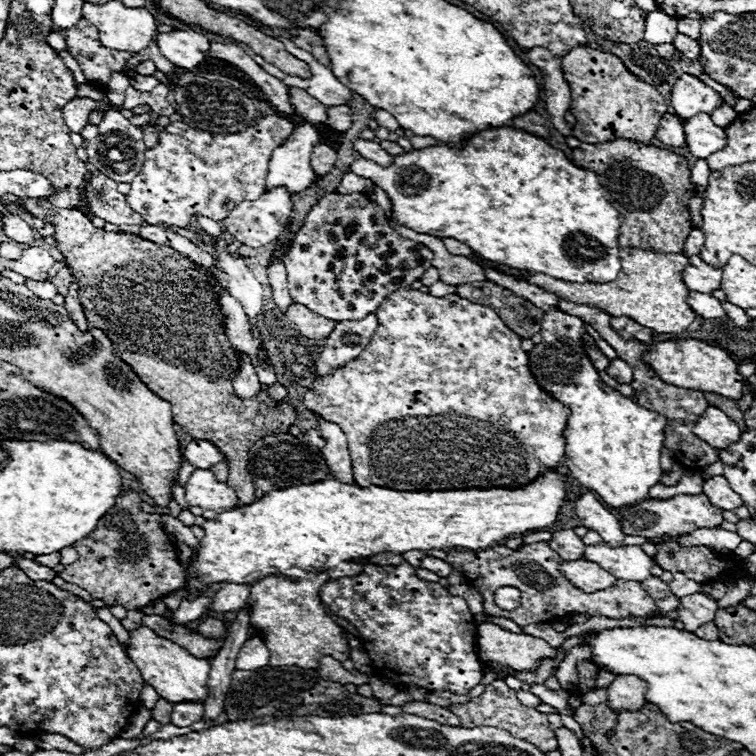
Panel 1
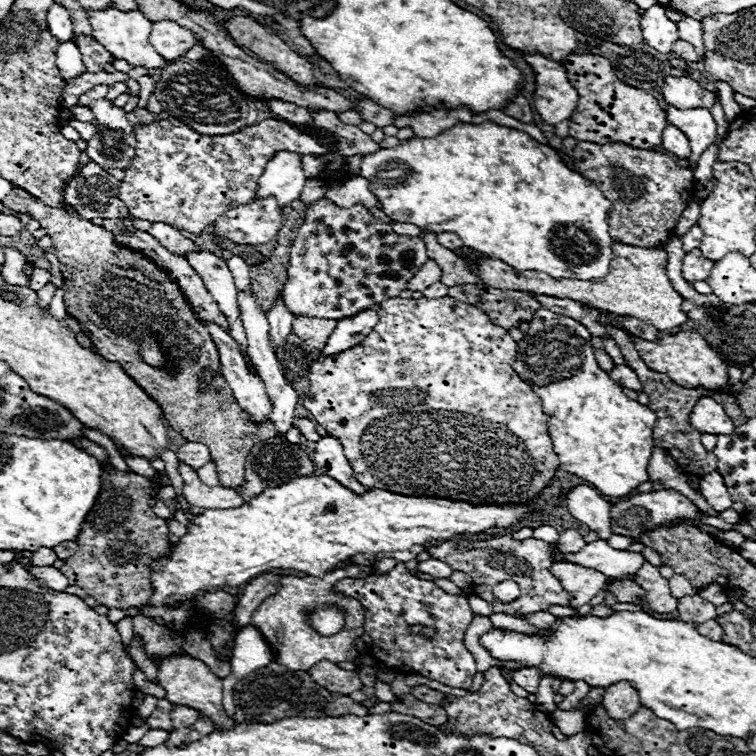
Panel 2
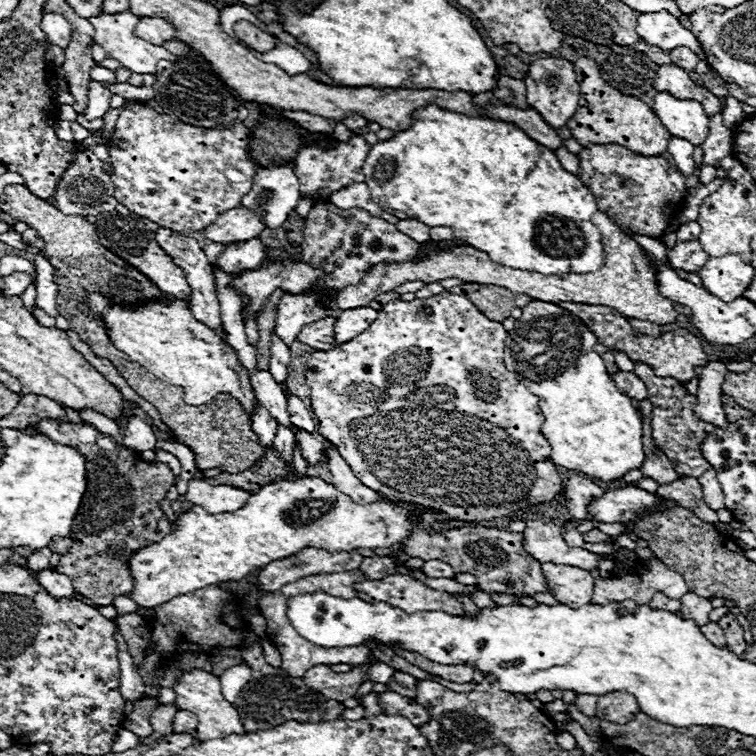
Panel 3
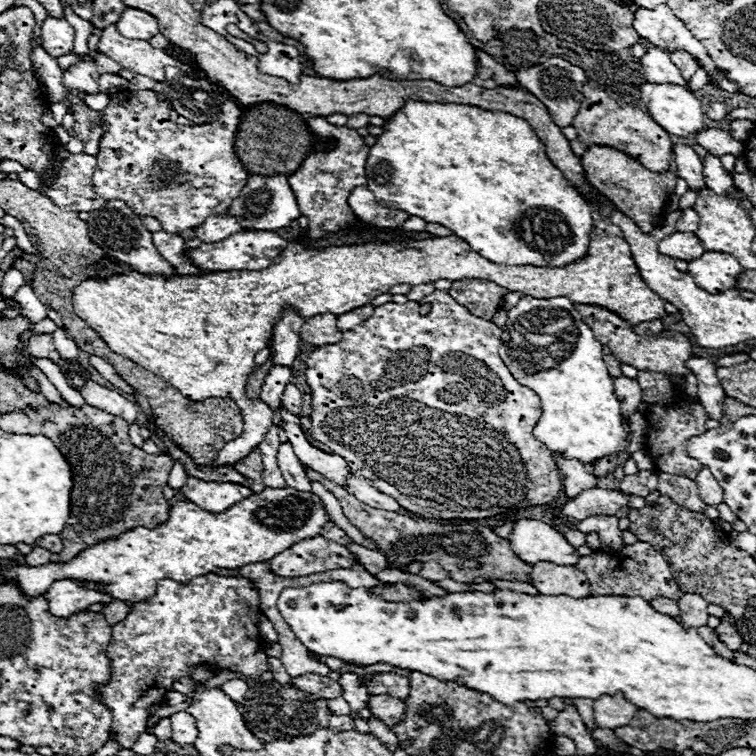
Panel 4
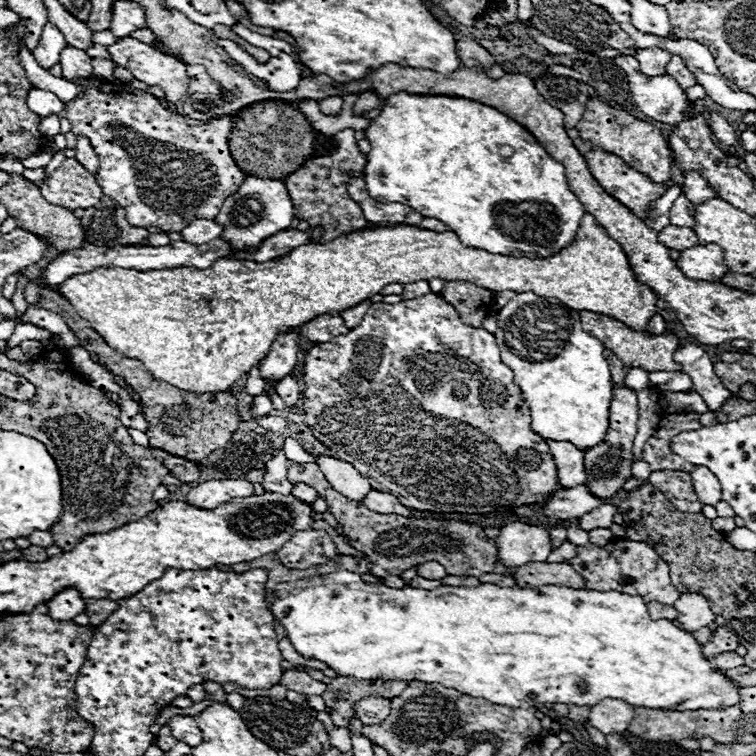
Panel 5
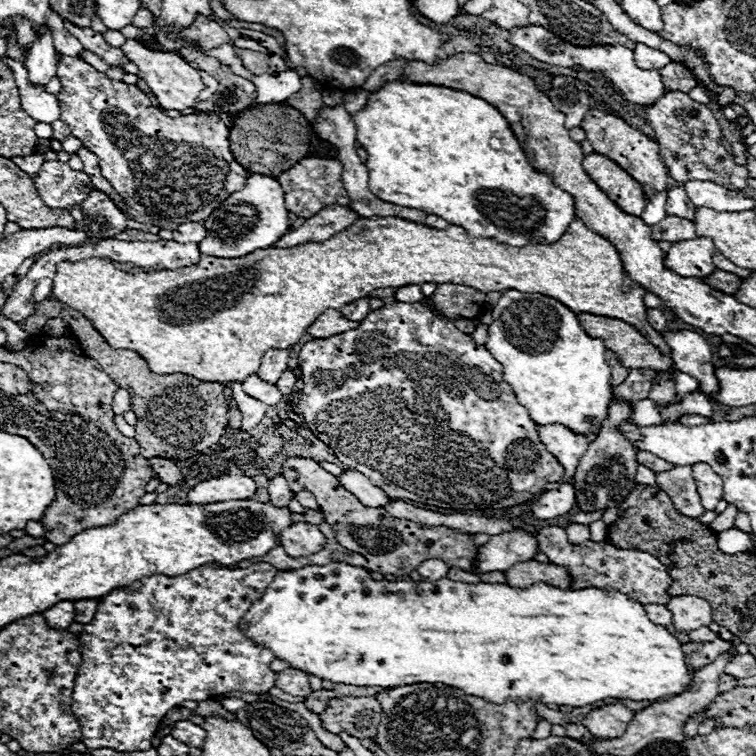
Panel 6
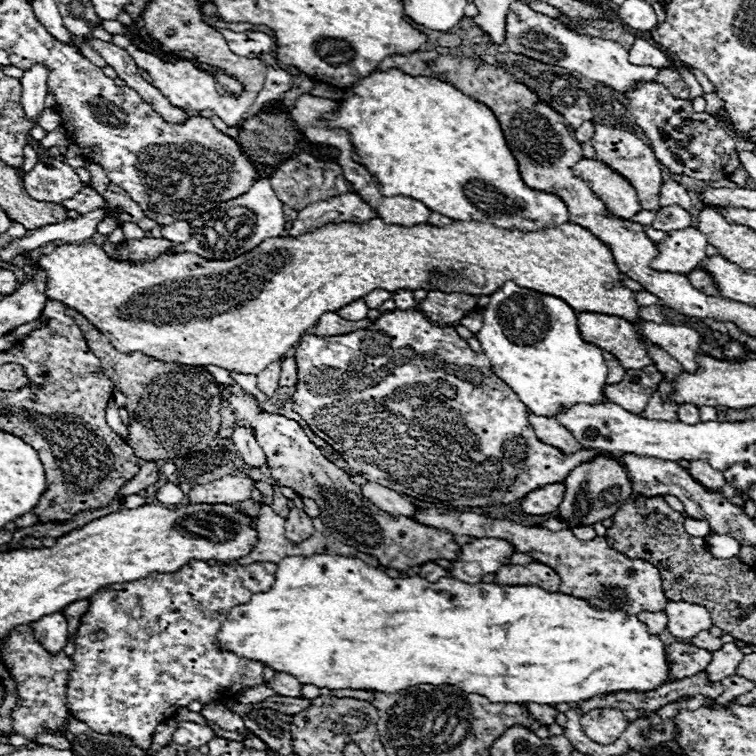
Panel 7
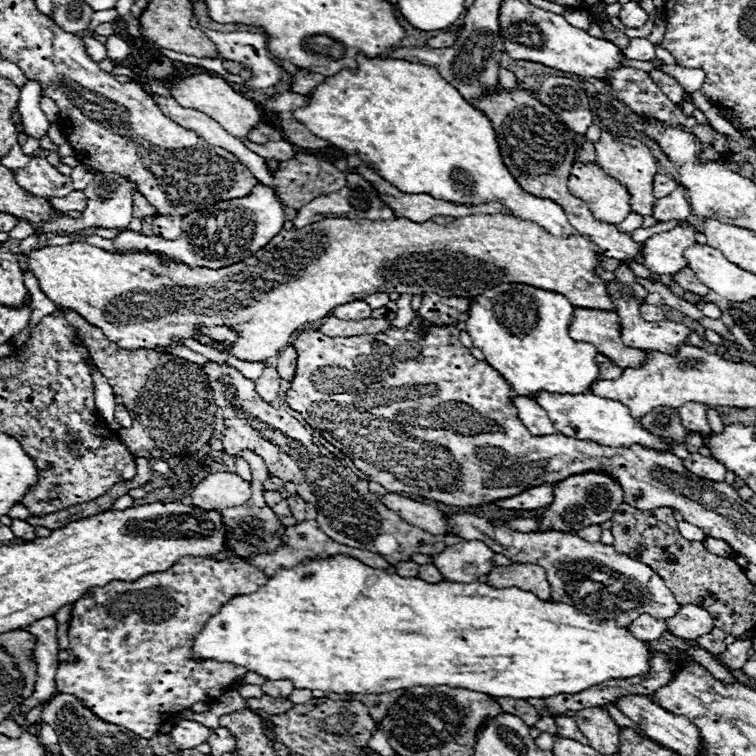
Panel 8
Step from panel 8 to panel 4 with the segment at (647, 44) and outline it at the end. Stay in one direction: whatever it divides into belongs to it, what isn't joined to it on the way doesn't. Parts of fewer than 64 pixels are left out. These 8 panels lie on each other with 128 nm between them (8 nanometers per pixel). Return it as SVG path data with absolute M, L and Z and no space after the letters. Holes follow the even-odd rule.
M650 46L646 54L640 58L640 64L642 64L642 74L648 82L654 84L668 82L668 84L688 86L688 82L680 76L680 70L672 64L668 52L658 46Z

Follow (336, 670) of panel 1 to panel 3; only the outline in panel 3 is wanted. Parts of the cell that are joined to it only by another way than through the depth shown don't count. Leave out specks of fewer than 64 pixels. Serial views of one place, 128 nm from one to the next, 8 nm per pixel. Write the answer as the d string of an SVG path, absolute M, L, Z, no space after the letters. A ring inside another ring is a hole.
M314 666L302 676L302 680L306 686L320 692L322 696L326 696L330 700L344 702L346 698L356 694L358 686L362 684L362 676L366 674L366 670L368 670L368 666L352 668L346 674L336 674L328 666Z

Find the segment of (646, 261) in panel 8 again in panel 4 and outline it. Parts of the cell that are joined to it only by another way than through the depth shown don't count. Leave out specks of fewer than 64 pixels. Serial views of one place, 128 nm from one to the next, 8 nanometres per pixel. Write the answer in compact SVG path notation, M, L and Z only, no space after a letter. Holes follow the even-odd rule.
M704 252L700 258L688 262L688 274L700 288L712 294L732 290L740 272L738 260L724 252Z

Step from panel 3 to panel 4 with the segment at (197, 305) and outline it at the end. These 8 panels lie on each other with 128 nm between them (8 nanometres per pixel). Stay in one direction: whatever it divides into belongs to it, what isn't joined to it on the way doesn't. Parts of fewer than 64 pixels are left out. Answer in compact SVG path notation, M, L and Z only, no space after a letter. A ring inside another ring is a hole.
M164 230L160 232L154 232L152 234L152 240L154 240L154 246L158 248L158 252L180 272L184 274L202 274L204 270L196 268L190 264L190 272L186 272L186 260L184 260L184 240L178 236L178 234L168 234Z

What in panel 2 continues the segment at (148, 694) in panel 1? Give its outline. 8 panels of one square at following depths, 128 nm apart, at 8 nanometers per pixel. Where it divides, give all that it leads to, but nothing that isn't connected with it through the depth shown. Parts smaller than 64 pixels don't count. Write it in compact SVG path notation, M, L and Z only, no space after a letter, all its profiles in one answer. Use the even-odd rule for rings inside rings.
M136 668L136 672L134 672L134 684L136 684L136 688L138 688L140 692L144 692L144 694L152 694L152 696L156 696L156 698L164 698L164 696L166 696L166 692L162 690L162 686L152 684L152 682L144 676L144 672L140 672L140 668Z

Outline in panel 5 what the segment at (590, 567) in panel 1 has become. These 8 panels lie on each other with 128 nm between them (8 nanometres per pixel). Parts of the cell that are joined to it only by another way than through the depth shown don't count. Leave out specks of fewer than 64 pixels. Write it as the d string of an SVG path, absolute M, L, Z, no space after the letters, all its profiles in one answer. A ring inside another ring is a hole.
M530 562L514 572L514 580L520 588L538 588L542 584L584 588L586 580L566 562Z

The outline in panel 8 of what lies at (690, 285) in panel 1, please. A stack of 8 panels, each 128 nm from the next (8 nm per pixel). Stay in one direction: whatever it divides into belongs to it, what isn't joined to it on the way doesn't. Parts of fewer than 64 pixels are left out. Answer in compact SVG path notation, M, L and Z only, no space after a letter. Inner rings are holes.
M678 184L678 188L674 192L670 192L670 196L658 198L652 216L658 222L666 222L666 220L688 220L692 216L692 208L690 208L690 202L686 198L686 190Z

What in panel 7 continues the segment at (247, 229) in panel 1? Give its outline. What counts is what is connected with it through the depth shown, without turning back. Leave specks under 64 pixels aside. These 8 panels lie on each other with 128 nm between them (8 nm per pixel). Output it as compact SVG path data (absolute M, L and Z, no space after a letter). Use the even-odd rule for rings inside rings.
M174 220L168 226L162 226L162 238L170 242L186 242L190 238L190 224L186 220Z

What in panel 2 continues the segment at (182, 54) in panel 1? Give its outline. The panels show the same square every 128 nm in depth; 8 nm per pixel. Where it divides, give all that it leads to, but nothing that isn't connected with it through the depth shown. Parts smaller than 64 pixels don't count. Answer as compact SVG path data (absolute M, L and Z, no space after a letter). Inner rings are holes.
M162 20L162 22L152 22L150 44L160 56L172 62L186 50L190 50L194 44L198 44L198 40L190 30L178 26L176 22Z

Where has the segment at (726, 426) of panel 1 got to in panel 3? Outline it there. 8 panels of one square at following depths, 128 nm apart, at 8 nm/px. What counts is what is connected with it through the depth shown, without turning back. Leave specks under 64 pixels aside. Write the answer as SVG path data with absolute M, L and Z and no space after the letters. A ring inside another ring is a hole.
M708 362L702 368L696 368L696 372L698 372L698 394L696 394L698 418L718 428L726 428L728 420L720 402L722 384L728 374L726 366L722 362Z

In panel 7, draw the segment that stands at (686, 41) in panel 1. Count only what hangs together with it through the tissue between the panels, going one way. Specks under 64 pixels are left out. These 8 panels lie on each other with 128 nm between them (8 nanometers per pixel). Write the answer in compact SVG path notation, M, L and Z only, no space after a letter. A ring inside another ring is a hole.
M662 68L662 72L658 72L658 76L656 76L654 80L660 82L660 84L664 84L672 96L688 98L688 92L690 92L690 90L688 90L688 86L684 84L684 80L680 78L678 72L674 72L674 70L670 70L670 68Z

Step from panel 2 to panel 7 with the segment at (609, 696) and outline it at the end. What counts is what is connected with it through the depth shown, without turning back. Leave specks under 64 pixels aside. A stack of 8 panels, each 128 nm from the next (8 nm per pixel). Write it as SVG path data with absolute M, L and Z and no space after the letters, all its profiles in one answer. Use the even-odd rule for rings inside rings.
M596 708L590 710L590 714L580 716L580 726L590 740L606 746L618 740L618 736L626 730L628 722L624 714L614 708Z

